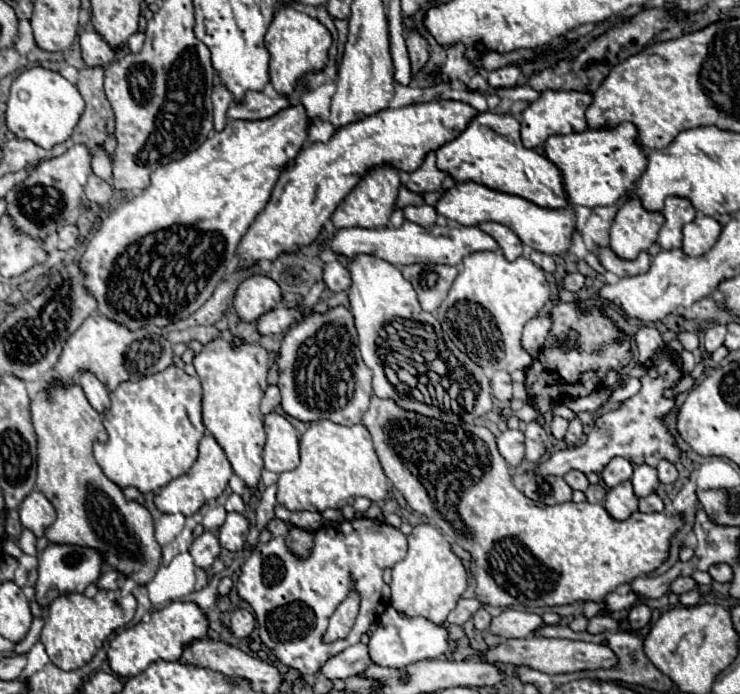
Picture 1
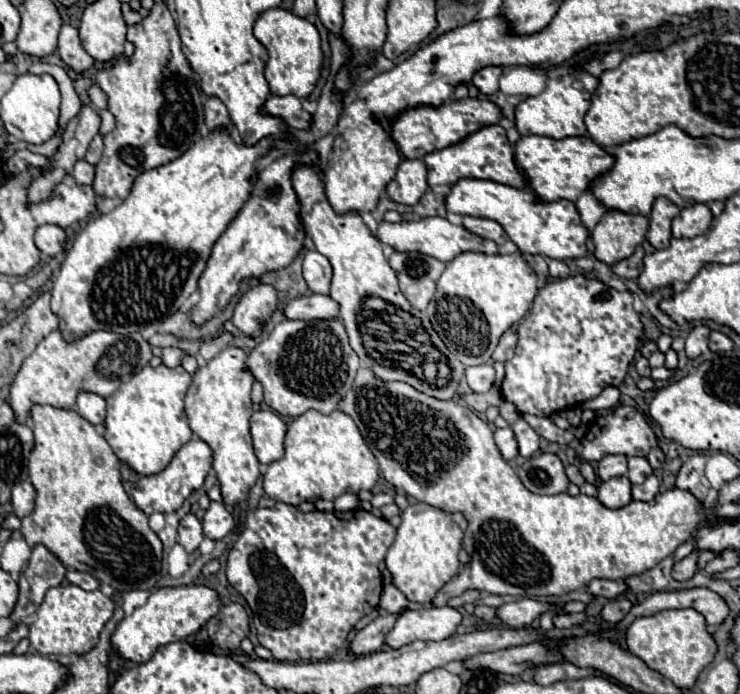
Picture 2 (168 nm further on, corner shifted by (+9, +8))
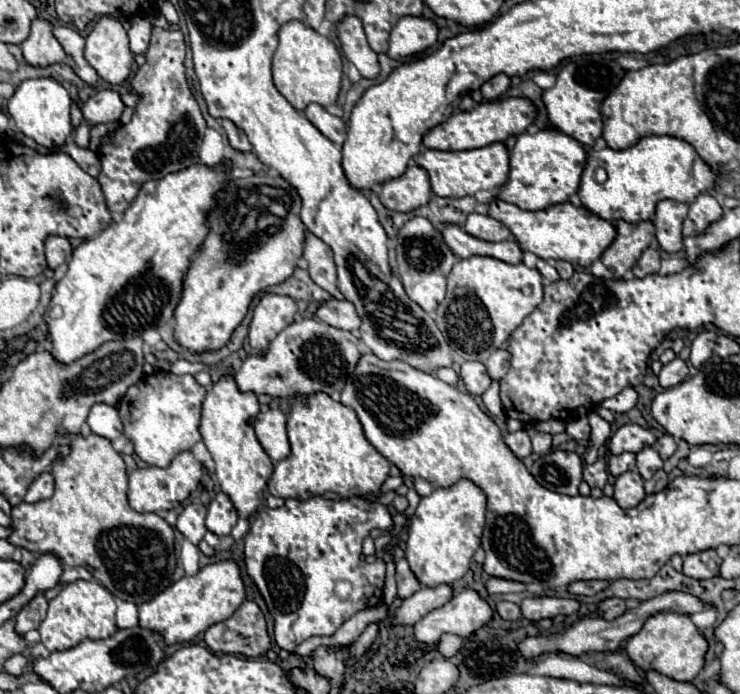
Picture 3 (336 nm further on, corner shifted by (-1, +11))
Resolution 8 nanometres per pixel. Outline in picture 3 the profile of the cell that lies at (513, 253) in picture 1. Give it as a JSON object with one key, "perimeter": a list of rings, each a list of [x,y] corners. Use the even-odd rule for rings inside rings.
{"perimeter":[[[472,212],[468,216],[464,230],[468,234],[488,240],[488,242],[502,242],[502,240],[508,240],[508,236],[510,236],[510,230],[500,220],[490,218],[486,214],[476,214],[476,212]]]}

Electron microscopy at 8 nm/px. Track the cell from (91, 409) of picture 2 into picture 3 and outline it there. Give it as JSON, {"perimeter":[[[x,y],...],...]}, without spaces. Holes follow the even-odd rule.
{"perimeter":[[[94,404],[88,414],[88,426],[94,434],[104,436],[108,440],[114,440],[122,434],[122,422],[118,416],[118,410],[110,404]]]}

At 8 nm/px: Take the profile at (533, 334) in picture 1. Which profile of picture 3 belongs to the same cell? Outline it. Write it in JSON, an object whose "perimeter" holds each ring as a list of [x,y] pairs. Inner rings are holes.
{"perimeter":[[[504,348],[502,350],[496,350],[488,358],[486,366],[488,366],[488,374],[490,374],[492,380],[502,380],[502,376],[506,376],[508,366],[510,366],[510,352],[506,352]]]}

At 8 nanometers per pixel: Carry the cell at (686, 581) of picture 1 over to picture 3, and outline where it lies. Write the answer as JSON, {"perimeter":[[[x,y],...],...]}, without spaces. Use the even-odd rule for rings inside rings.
{"perimeter":[[[714,548],[710,550],[702,550],[702,552],[694,552],[684,556],[684,574],[696,580],[704,580],[704,578],[712,578],[718,574],[718,554]]]}

